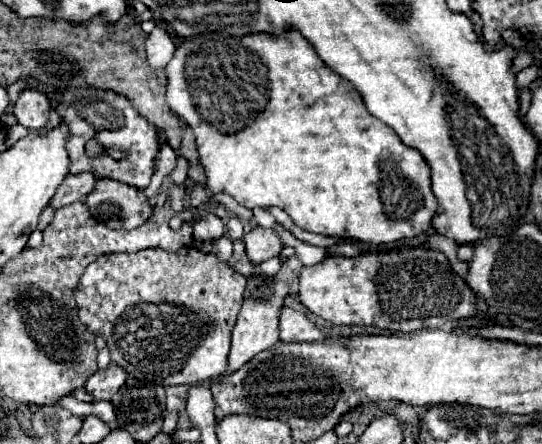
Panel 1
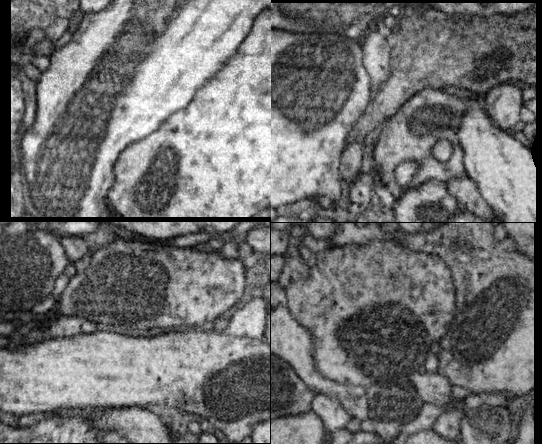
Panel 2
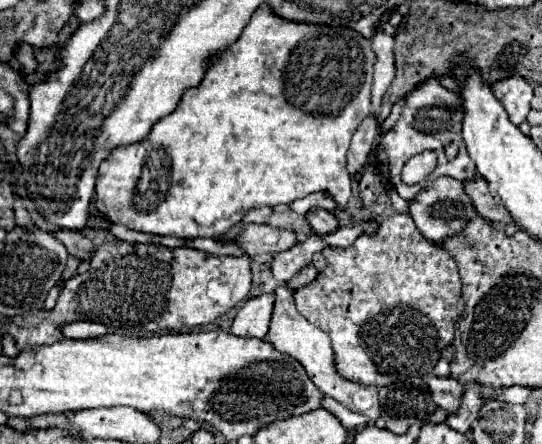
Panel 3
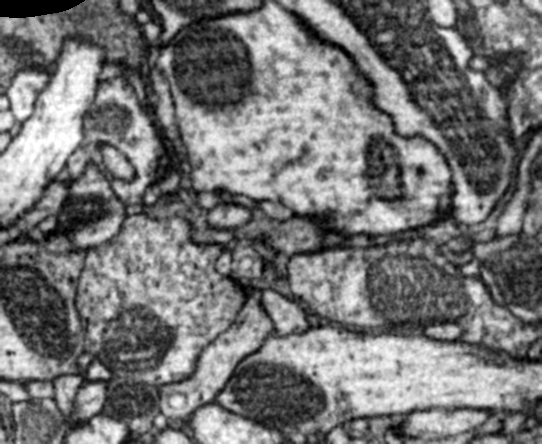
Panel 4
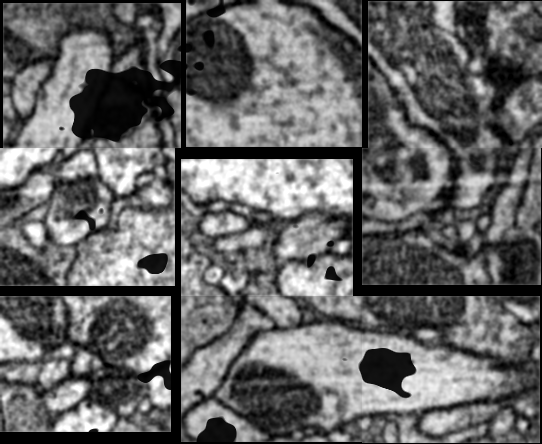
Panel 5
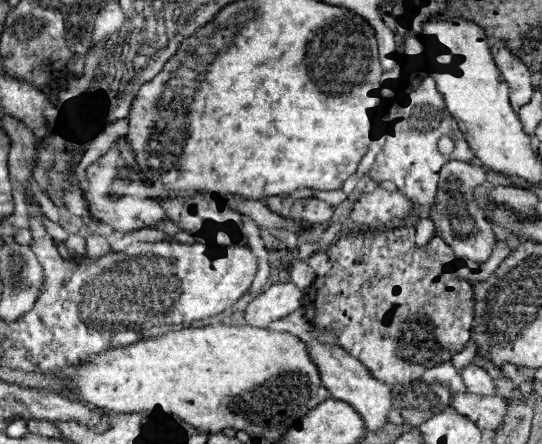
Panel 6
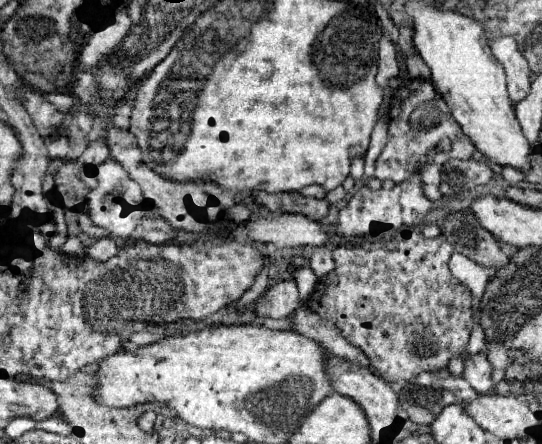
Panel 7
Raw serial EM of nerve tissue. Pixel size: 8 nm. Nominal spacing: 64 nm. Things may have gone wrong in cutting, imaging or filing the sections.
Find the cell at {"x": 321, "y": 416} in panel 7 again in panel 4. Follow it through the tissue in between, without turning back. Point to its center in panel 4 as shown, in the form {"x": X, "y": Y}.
{"x": 227, "y": 434}

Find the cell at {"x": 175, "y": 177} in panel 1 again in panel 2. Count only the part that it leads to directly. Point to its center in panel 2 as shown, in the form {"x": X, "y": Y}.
{"x": 351, "y": 159}

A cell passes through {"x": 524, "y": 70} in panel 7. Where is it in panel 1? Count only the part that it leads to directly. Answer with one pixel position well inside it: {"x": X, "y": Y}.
{"x": 32, "y": 108}

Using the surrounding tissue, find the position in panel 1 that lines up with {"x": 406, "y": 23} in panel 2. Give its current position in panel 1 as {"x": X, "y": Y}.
{"x": 128, "y": 21}

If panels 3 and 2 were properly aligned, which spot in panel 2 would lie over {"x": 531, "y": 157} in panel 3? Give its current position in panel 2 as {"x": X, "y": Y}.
{"x": 524, "y": 159}

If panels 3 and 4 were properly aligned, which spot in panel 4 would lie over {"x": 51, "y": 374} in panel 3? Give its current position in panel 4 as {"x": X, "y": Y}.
{"x": 490, "y": 374}

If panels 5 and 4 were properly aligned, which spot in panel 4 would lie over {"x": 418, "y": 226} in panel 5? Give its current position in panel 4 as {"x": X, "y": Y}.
{"x": 420, "y": 238}

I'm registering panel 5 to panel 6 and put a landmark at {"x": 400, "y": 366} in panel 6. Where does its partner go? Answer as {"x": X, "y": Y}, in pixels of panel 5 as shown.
{"x": 131, "y": 354}

